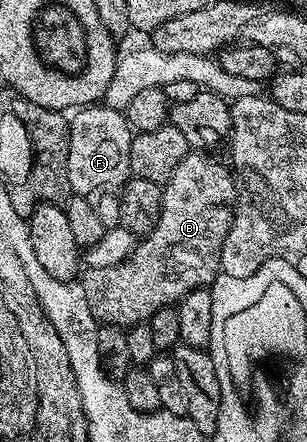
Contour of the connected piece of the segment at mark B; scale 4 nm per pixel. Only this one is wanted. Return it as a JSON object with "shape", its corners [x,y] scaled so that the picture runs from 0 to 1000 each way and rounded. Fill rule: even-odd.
{"shape":[[[616,344],[528,425],[524,484],[505,514],[450,543],[427,579],[384,600],[280,606],[261,620],[257,633],[283,667],[283,686],[319,729],[397,740],[482,729],[511,704],[573,692],[622,658],[681,649],[720,615],[720,561],[759,502],[769,450],[772,414],[749,376],[736,367],[730,373],[704,364],[678,344]]]}

